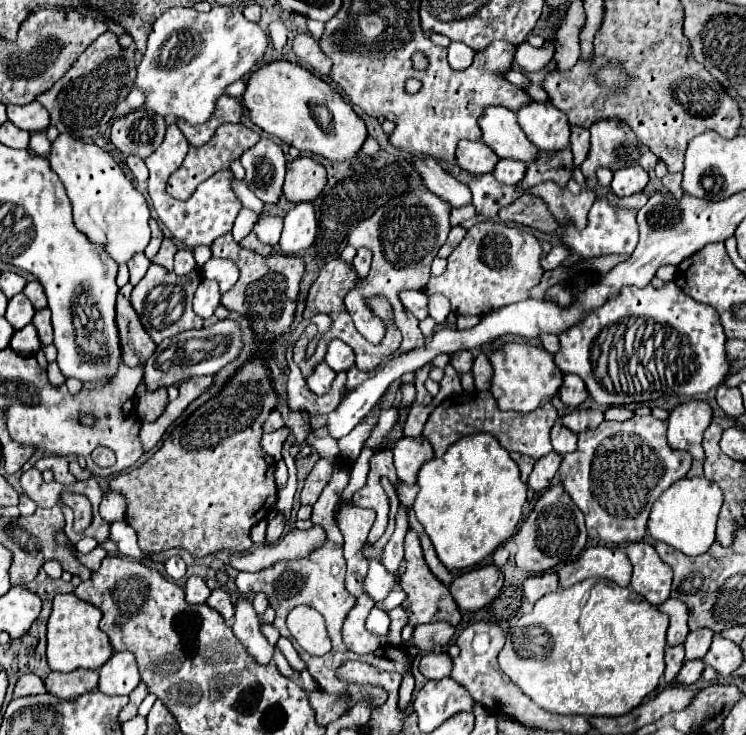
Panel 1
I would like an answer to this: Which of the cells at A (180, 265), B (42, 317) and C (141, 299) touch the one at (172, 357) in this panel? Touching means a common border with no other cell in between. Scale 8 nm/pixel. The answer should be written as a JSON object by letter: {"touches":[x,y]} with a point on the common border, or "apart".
{"A":"apart","B":"apart","C":{"touches":[180,333]}}

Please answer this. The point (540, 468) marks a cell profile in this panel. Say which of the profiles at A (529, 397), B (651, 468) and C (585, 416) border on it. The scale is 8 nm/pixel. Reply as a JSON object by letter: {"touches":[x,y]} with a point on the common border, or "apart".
{"A":"apart","B":{"touches":[559,467]},"C":"apart"}

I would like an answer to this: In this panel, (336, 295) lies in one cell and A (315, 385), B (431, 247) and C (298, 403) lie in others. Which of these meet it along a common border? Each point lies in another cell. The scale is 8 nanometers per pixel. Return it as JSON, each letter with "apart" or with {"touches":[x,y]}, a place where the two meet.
{"A":{"touches":[314,368]},"B":{"touches":[345,305]},"C":{"touches":[301,372]}}

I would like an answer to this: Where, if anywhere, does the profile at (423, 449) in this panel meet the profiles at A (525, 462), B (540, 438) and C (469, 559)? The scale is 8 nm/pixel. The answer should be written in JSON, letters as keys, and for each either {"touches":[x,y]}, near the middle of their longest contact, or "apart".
{"A":"apart","B":{"touches":[429,444]},"C":{"touches":[421,466]}}

